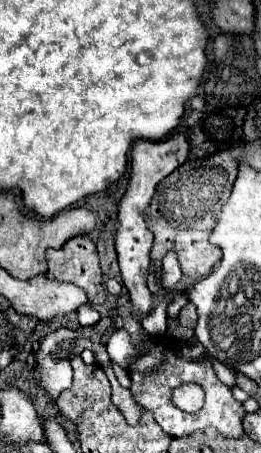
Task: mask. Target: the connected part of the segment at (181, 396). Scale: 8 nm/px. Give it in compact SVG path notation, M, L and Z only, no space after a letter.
M185 383L173 391L173 403L188 413L195 413L203 407L203 397L203 389L195 383Z

